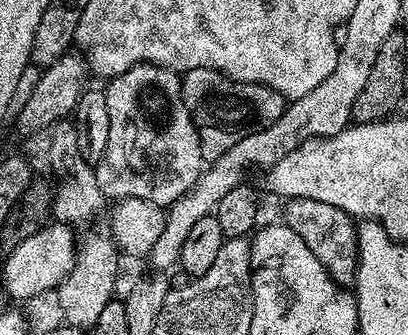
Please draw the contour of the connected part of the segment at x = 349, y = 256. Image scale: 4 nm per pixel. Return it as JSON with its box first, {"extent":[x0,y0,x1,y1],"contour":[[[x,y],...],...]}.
{"extent":[282,198,359,288],"contour":[[[292,198],[284,206],[287,207],[283,210],[282,221],[293,228],[293,232],[297,232],[305,244],[309,244],[309,252],[321,260],[332,280],[344,288],[354,287],[355,269],[359,266],[359,231],[356,219],[333,204],[321,204],[321,200],[312,198]]]}

